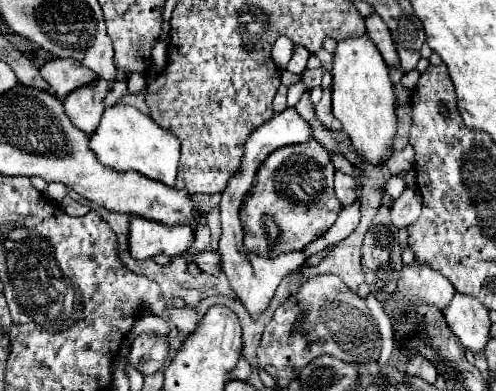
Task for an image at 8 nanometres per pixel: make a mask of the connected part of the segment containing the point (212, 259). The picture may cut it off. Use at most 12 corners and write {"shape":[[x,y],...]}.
{"shape":[[195,253],[187,261],[195,263],[203,273],[219,275],[219,253]]}

